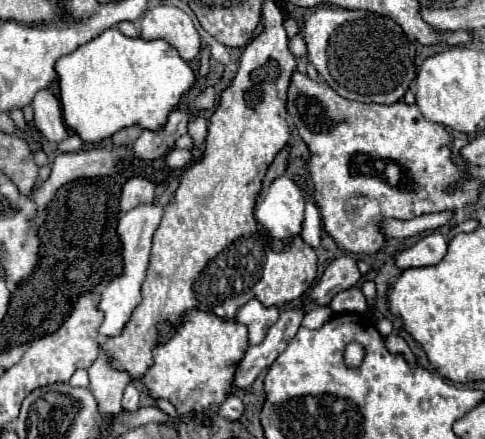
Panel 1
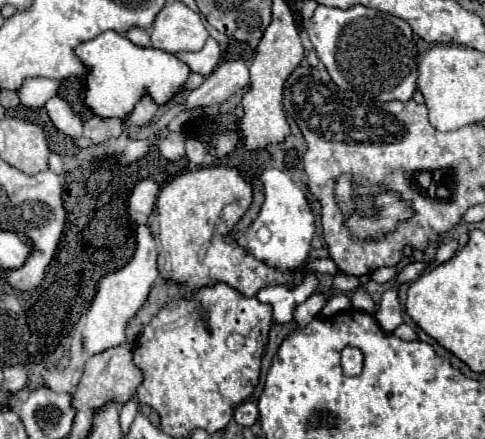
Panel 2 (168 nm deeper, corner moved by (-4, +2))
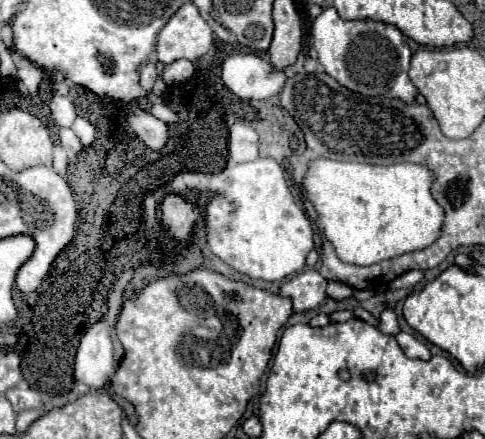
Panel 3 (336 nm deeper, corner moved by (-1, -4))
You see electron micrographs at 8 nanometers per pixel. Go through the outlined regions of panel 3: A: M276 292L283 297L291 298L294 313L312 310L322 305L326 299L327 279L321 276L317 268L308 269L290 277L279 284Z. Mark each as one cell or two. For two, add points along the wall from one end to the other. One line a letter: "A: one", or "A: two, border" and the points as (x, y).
A: one

